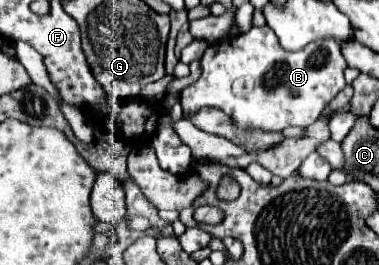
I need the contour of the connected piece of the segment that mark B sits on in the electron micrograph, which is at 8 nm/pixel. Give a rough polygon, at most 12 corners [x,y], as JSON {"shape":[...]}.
{"shape":[[269,26],[211,44],[183,116],[311,126],[347,82],[335,40],[287,52]]}

